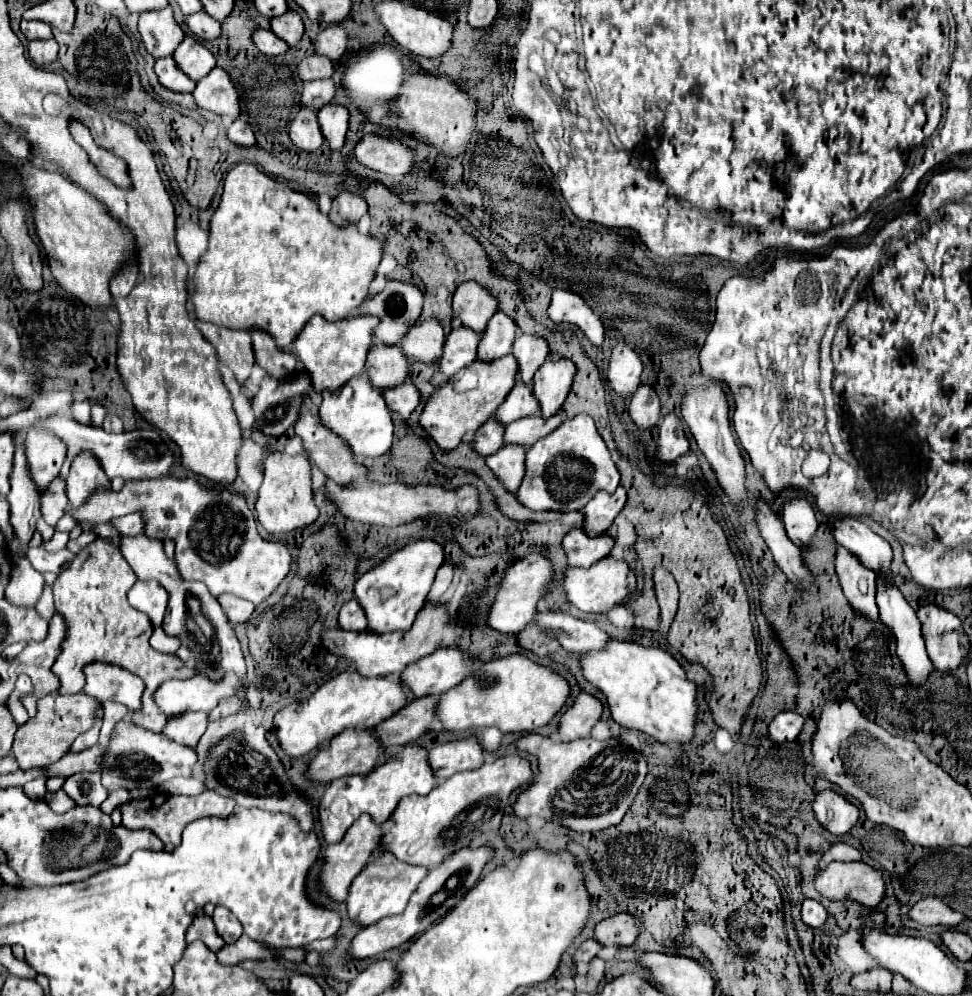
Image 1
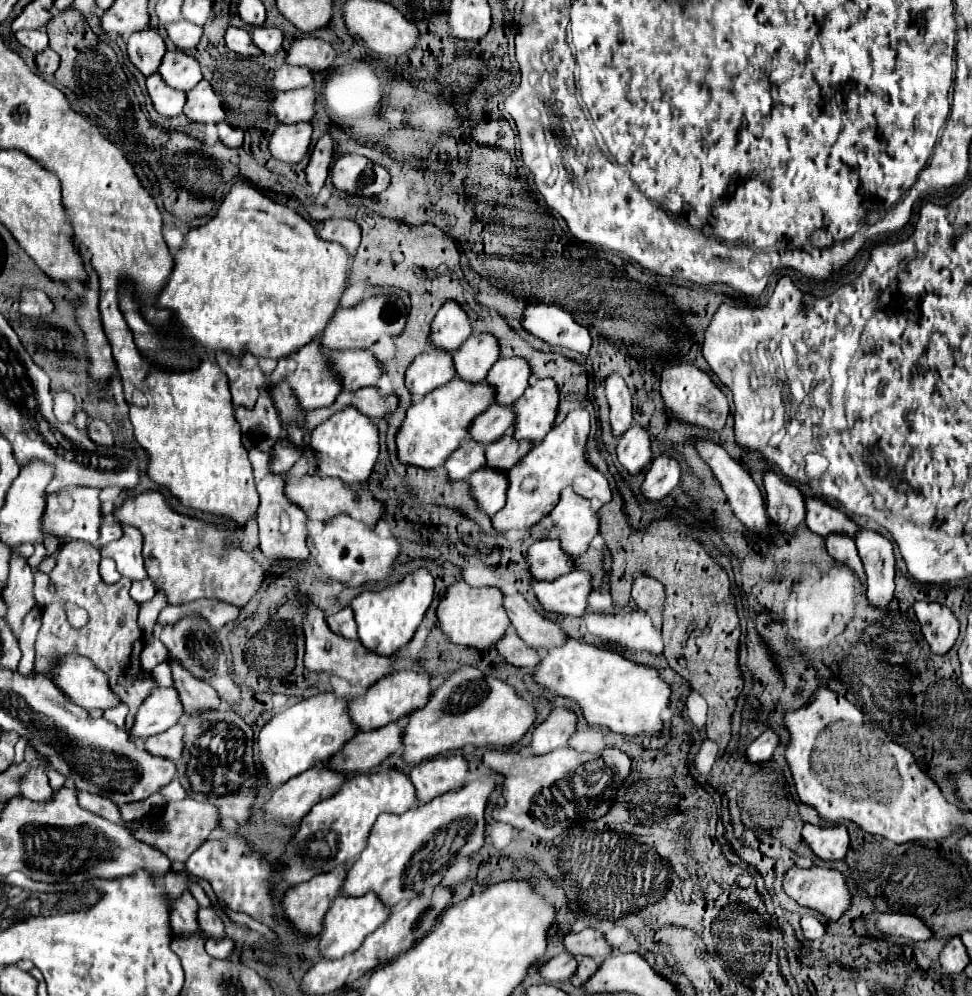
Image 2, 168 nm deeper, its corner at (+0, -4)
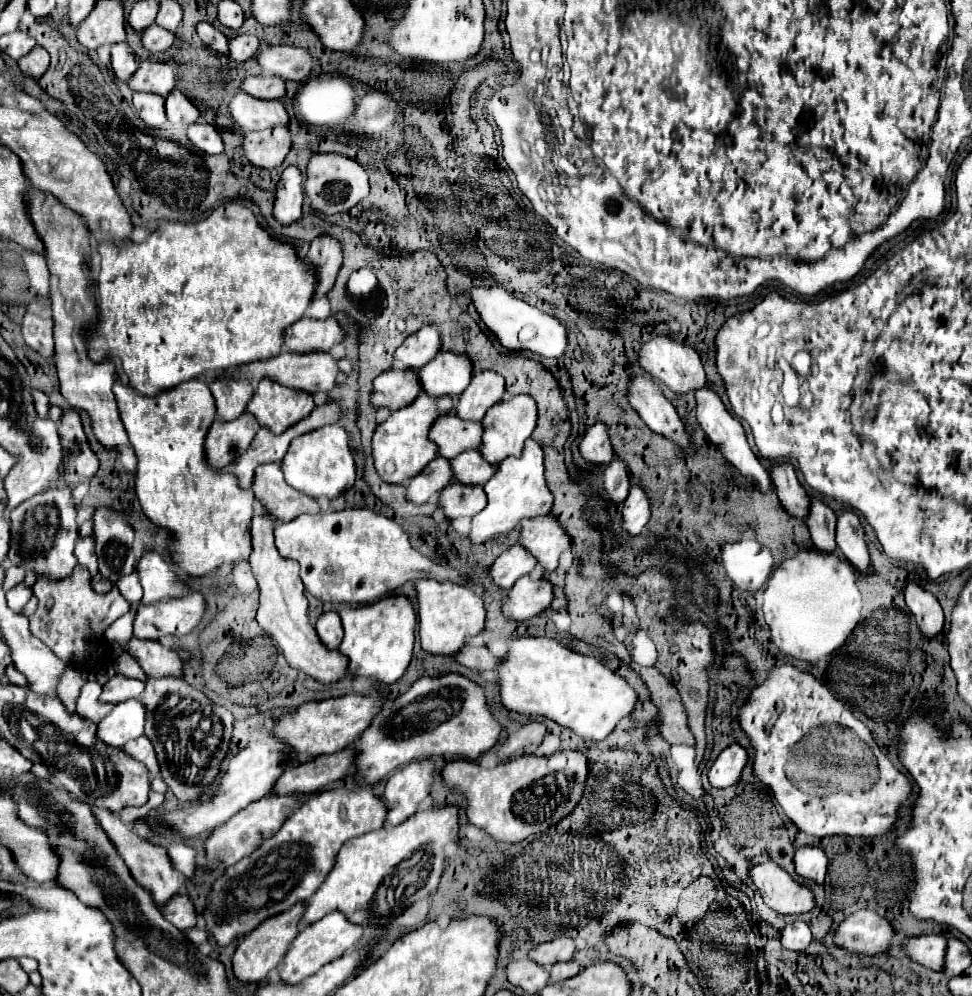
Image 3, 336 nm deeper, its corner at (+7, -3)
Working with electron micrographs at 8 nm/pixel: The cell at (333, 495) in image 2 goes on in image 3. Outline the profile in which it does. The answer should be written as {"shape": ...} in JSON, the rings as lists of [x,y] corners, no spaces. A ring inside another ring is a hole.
{"shape":[[[280,462],[262,464],[254,472],[252,492],[256,500],[282,522],[294,520],[300,514],[318,514],[320,506],[310,496],[296,492],[292,486],[284,482],[284,474],[280,472]]]}

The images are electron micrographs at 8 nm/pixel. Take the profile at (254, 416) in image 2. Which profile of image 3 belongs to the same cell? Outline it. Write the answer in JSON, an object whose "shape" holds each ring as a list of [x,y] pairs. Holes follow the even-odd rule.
{"shape":[[[244,412],[240,420],[232,420],[228,424],[220,424],[216,420],[206,436],[204,442],[204,452],[206,452],[206,462],[212,468],[222,468],[232,464],[240,452],[246,452],[248,444],[252,442],[252,436],[260,430],[256,420]]]}

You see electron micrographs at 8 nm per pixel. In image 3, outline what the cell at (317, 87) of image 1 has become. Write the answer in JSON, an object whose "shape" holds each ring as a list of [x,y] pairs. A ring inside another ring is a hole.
{"shape":[[[238,92],[230,100],[230,116],[240,134],[288,124],[288,114],[280,100],[256,100],[246,92]]]}

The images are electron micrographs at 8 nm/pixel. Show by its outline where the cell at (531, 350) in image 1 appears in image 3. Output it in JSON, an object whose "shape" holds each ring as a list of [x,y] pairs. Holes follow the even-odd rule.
{"shape":[[[478,372],[472,376],[470,386],[460,394],[456,402],[456,416],[460,420],[480,422],[484,412],[502,400],[504,396],[504,378],[496,372]]]}

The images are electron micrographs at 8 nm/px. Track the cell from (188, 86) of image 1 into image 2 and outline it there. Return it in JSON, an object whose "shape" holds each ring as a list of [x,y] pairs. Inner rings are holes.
{"shape":[[[153,73],[151,77],[147,77],[147,93],[151,95],[153,105],[161,115],[175,117],[183,113],[187,93],[171,89],[169,85],[163,85],[163,79],[159,77],[159,73]]]}

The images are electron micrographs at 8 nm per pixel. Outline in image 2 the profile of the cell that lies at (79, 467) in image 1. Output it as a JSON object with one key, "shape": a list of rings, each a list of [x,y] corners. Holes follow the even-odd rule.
{"shape":[[[65,487],[59,493],[47,495],[47,507],[43,515],[43,529],[51,531],[59,537],[69,537],[69,539],[79,539],[89,545],[97,545],[99,539],[99,527],[103,523],[103,513],[101,513],[101,501],[99,501],[101,489],[95,487]]]}

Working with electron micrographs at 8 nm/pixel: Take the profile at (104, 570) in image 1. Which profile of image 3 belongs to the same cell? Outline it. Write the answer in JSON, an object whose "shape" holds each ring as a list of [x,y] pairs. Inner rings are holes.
{"shape":[[[76,566],[76,572],[68,576],[68,580],[58,580],[52,584],[50,580],[40,580],[34,586],[34,594],[38,598],[38,608],[30,618],[30,632],[42,640],[56,656],[72,666],[84,666],[88,656],[102,654],[102,646],[96,644],[96,638],[102,638],[108,624],[130,610],[130,604],[112,588],[108,594],[96,594],[90,586],[90,572],[86,568]]]}

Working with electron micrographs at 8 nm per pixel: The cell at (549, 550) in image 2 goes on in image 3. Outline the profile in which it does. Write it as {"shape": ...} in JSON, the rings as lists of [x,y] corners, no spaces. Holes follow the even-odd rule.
{"shape":[[[514,544],[494,560],[494,564],[488,568],[488,576],[496,586],[508,590],[520,576],[530,574],[534,566],[536,560],[532,560],[532,556],[528,556],[520,544]]]}

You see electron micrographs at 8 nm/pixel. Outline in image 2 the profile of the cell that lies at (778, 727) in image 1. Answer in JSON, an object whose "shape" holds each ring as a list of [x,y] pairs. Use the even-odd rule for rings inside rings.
{"shape":[[[767,729],[747,747],[745,755],[751,763],[763,763],[773,757],[773,751],[777,749],[777,745],[779,745],[779,735],[773,729]]]}

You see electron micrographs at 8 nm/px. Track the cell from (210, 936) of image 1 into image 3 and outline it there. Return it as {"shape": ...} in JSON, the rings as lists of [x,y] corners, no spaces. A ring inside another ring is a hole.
{"shape":[[[92,808],[92,812],[96,812],[96,816],[98,816],[102,828],[106,830],[108,838],[110,838],[110,840],[114,842],[114,846],[118,848],[118,852],[120,852],[120,856],[124,858],[126,866],[130,868],[134,880],[136,880],[140,886],[144,886],[146,890],[150,890],[152,896],[154,896],[154,900],[156,900],[158,904],[164,904],[164,900],[170,900],[172,896],[176,896],[176,892],[182,892],[182,890],[184,890],[186,876],[180,874],[178,870],[174,870],[172,860],[170,860],[166,848],[162,848],[162,846],[158,846],[158,844],[152,844],[150,840],[140,838],[140,836],[134,834],[116,814],[112,814],[112,812],[108,812],[108,810]]]}

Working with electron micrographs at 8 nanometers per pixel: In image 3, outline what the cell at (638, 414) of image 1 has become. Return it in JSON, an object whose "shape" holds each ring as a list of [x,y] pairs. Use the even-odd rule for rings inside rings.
{"shape":[[[614,458],[612,464],[604,470],[604,490],[608,494],[608,500],[614,504],[620,504],[626,500],[630,482],[628,482],[626,464],[620,458]]]}

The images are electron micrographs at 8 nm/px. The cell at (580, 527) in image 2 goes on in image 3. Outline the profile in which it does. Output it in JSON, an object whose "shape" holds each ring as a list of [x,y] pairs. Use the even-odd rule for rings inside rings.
{"shape":[[[538,516],[520,522],[520,540],[518,540],[538,562],[544,572],[552,572],[558,566],[562,552],[572,548],[572,540],[560,528],[560,522],[554,516]]]}

